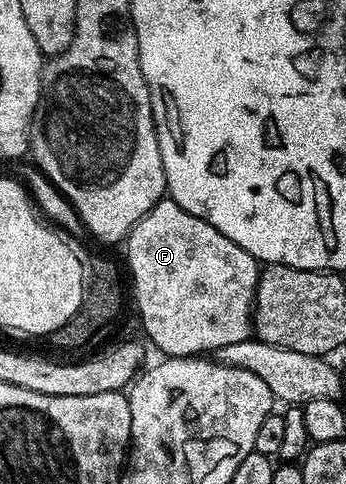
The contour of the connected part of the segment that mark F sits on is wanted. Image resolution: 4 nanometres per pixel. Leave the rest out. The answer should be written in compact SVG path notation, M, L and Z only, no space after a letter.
M166 196L131 228L124 239L125 246L138 318L151 344L163 350L163 355L176 358L202 356L224 348L224 344L240 344L240 340L251 337L260 263L244 252L240 244L232 244L224 232L216 232L212 224L200 220L200 216L192 216L192 212L184 212L180 204Z

